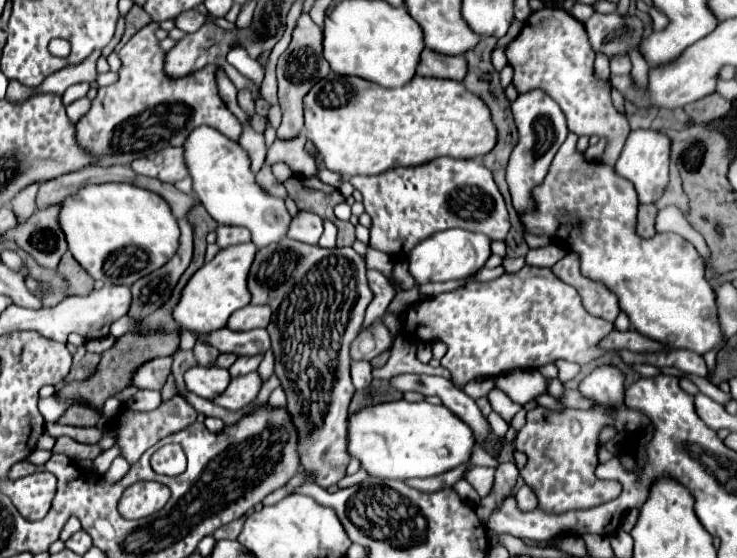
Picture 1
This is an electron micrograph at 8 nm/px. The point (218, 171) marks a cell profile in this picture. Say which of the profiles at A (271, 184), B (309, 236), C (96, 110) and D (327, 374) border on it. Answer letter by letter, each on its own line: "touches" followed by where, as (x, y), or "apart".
A: touches (266, 191)
B: touches (288, 227)
C: touches (212, 128)
D: touches (271, 244)

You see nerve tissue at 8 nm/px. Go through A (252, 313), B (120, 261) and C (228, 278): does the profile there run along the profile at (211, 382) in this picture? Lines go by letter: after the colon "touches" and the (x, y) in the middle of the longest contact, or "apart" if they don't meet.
A: apart
B: apart
C: apart

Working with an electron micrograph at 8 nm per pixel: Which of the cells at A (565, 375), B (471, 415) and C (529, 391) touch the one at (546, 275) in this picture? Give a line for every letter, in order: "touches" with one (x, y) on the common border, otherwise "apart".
A: touches (568, 361)
B: touches (456, 385)
C: touches (517, 369)

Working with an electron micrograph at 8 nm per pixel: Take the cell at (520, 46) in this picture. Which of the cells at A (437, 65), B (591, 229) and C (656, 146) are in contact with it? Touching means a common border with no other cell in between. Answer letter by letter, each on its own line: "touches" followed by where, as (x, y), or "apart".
A: apart
B: touches (606, 163)
C: touches (622, 147)

